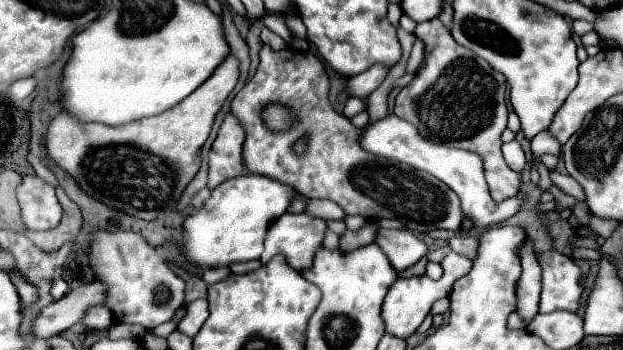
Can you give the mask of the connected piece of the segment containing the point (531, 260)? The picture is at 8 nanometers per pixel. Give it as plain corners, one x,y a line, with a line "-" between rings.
526,237
524,248
520,252
522,260
522,276
518,282
518,314
530,322
532,316
538,312
538,300
540,300
540,264
534,254
534,240

